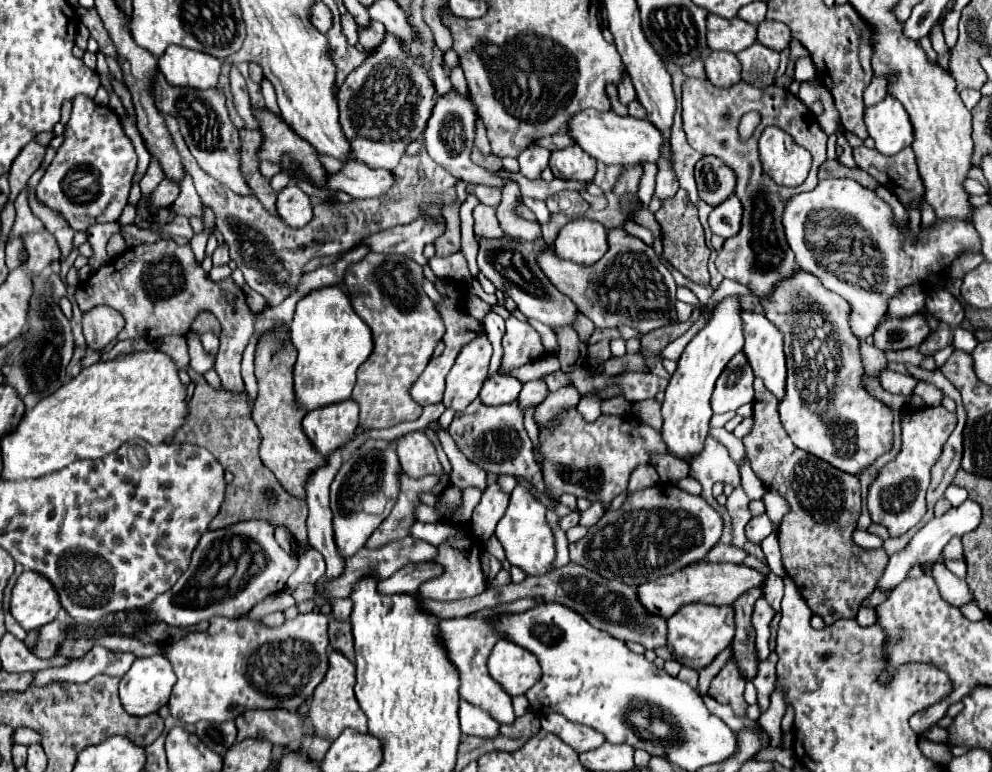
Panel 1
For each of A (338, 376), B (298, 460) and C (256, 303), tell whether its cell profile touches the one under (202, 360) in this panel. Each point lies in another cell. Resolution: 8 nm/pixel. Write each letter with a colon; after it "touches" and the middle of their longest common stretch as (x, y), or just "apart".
A: apart
B: apart
C: apart

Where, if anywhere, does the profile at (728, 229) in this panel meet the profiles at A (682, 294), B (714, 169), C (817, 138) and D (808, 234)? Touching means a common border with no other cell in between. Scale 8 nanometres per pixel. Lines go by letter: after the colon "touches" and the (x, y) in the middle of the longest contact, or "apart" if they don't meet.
A: apart
B: touches (723, 200)
C: touches (742, 215)
D: apart

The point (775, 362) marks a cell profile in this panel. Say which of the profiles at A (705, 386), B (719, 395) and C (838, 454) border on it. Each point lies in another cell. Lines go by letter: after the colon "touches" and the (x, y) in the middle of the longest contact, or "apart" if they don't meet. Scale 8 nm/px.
A: touches (742, 330)
B: touches (748, 363)
C: touches (782, 350)

